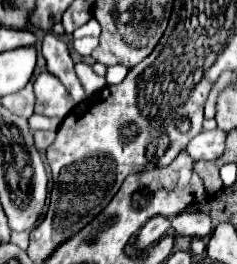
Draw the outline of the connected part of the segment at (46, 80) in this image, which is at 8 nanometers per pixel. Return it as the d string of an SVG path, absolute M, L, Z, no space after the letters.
M44 71L34 81L36 113L64 119L72 111L72 97L58 77Z

